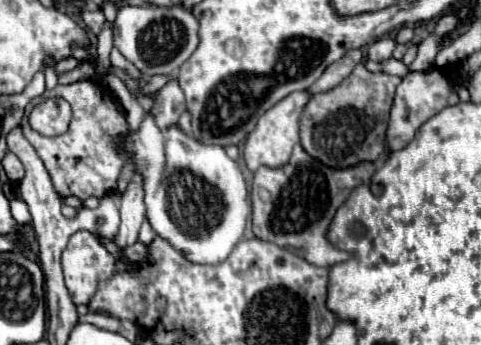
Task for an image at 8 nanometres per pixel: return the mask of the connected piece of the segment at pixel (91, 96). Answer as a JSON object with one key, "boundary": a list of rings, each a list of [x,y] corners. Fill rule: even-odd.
{"boundary":[[[93,80],[57,84],[53,90],[45,90],[43,96],[33,98],[27,104],[25,112],[29,114],[35,104],[39,104],[41,100],[47,100],[47,98],[55,98],[55,96],[61,96],[71,104],[73,118],[71,118],[69,130],[59,136],[43,136],[29,126],[27,116],[25,116],[21,122],[23,134],[33,144],[39,158],[43,160],[47,172],[51,174],[55,192],[59,196],[75,196],[79,200],[85,200],[89,196],[103,198],[105,194],[109,194],[117,188],[117,178],[119,178],[119,172],[125,162],[125,158],[121,154],[117,154],[117,144],[115,144],[115,140],[123,132],[129,130],[125,116],[117,110],[109,90],[101,84],[95,84]]]}

